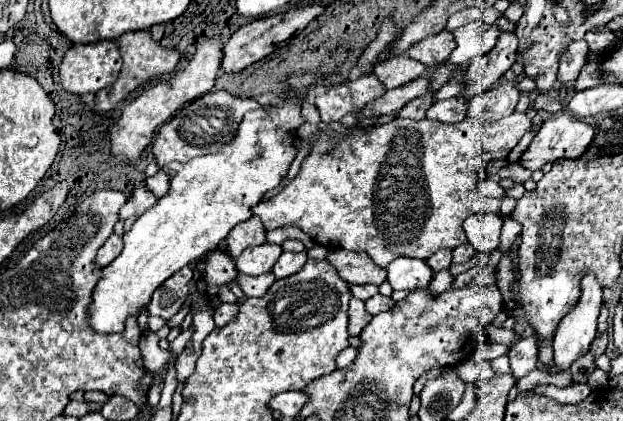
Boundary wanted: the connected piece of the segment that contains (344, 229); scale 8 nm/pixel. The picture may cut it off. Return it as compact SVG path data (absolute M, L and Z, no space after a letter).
M511 113L509 117L501 119L501 121L495 121L495 123L483 123L481 119L473 119L473 117L467 117L459 123L439 123L439 121L431 121L431 119L421 119L421 121L415 121L415 119L393 119L391 123L385 123L385 125L377 125L377 127L371 127L371 129L359 129L359 127L347 127L343 123L329 123L327 125L335 135L331 137L329 133L325 131L319 131L315 135L315 139L309 143L309 153L305 155L303 163L301 163L301 169L299 173L277 193L273 195L271 199L267 201L259 201L257 205L251 207L253 215L257 215L265 229L277 229L277 227L287 227L287 225L295 225L299 227L303 233L307 233L315 243L327 247L327 249L349 249L349 251L363 251L367 253L379 267L387 267L393 259L397 257L417 257L417 259L429 259L437 249L443 249L443 247L457 247L461 243L465 243L465 231L463 231L463 221L469 217L469 215L475 215L475 213L499 213L499 207L501 207L501 199L489 199L485 195L473 195L473 191L477 189L477 183L479 183L479 177L485 173L487 165L491 161L497 161L497 159L505 159L507 153L519 143L521 139L521 129L531 129L531 119L525 115L525 113Z

